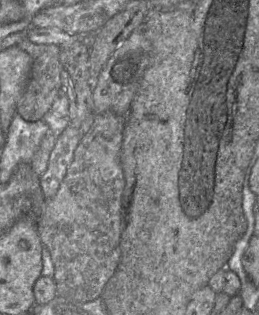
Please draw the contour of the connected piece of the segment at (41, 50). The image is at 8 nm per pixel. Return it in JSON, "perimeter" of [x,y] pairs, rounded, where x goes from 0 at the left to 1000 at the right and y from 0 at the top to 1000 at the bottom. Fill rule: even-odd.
{"perimeter":[[[108,124],[66,149],[124,184],[104,273],[62,333],[62,359],[97,384],[162,381],[197,352],[205,321],[236,283],[232,149],[205,140],[135,140]]]}

